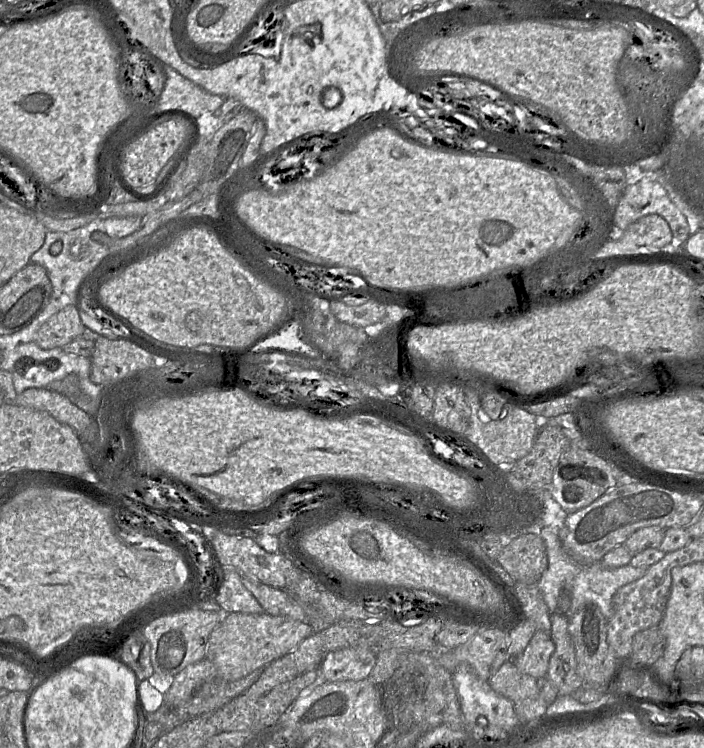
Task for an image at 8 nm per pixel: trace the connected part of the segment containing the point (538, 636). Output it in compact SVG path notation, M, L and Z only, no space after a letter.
M537 630L525 649L515 658L515 665L524 674L534 678L545 677L554 650L550 632Z

